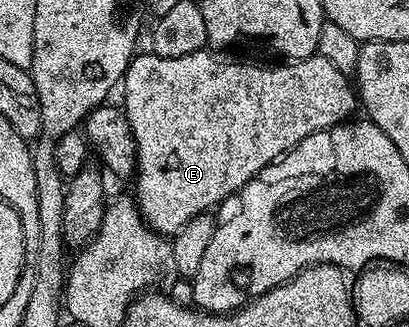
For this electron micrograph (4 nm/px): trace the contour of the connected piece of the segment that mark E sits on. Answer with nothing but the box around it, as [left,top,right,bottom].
[122,51,358,238]

